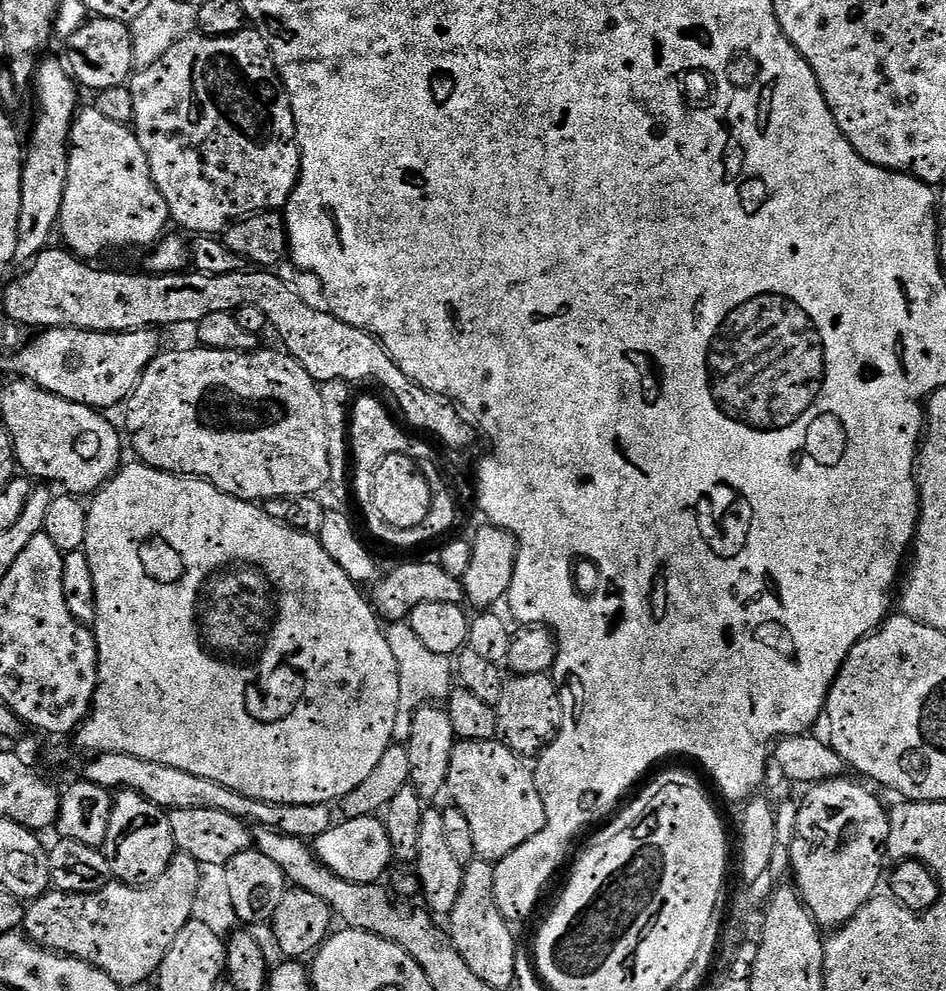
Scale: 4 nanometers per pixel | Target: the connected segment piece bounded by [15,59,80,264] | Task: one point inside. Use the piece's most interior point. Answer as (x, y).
(46, 168)

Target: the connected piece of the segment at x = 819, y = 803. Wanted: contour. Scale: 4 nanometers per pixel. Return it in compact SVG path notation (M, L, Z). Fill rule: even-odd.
M849 778L827 780L822 784L811 785L807 789L808 797L799 805L797 833L794 834L791 879L799 892L809 914L824 930L839 930L849 924L869 900L877 895L876 887L880 884L880 875L885 875L886 849L888 847L889 809L880 805L880 800L871 792L871 787L863 788Z

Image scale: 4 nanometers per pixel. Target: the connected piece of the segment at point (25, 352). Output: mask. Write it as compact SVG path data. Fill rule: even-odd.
M50 328L39 333L40 336L29 339L28 342L11 358L19 375L25 380L31 380L42 390L52 392L58 398L66 398L70 402L78 402L87 408L108 410L115 404L123 405L136 391L144 372L151 366L153 360L160 355L159 331L143 328L133 332L95 332L81 328Z

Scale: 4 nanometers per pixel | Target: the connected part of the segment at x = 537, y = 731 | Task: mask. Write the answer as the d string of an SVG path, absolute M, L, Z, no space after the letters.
M547 672L505 679L502 702L498 702L494 707L498 718L499 739L522 758L539 757L540 753L556 741L556 735L564 728L560 687Z

